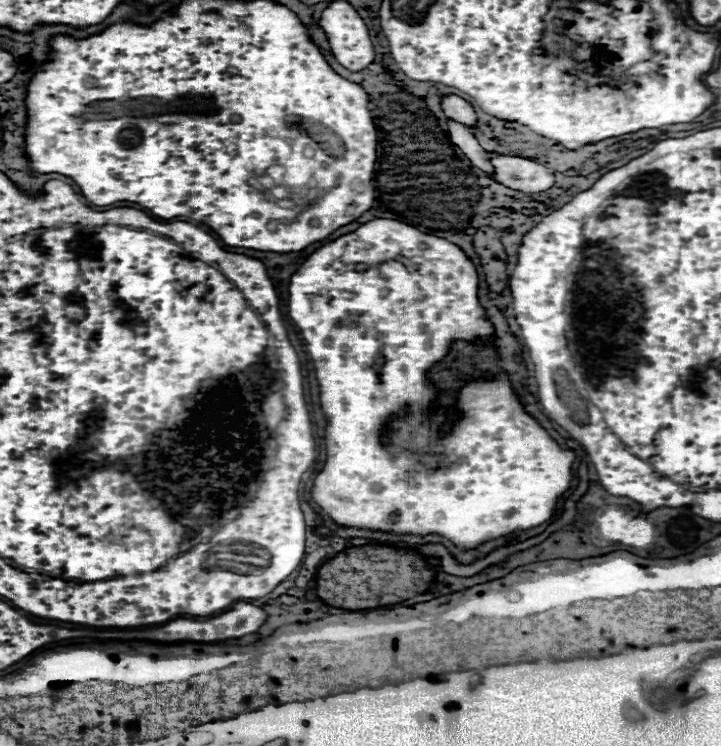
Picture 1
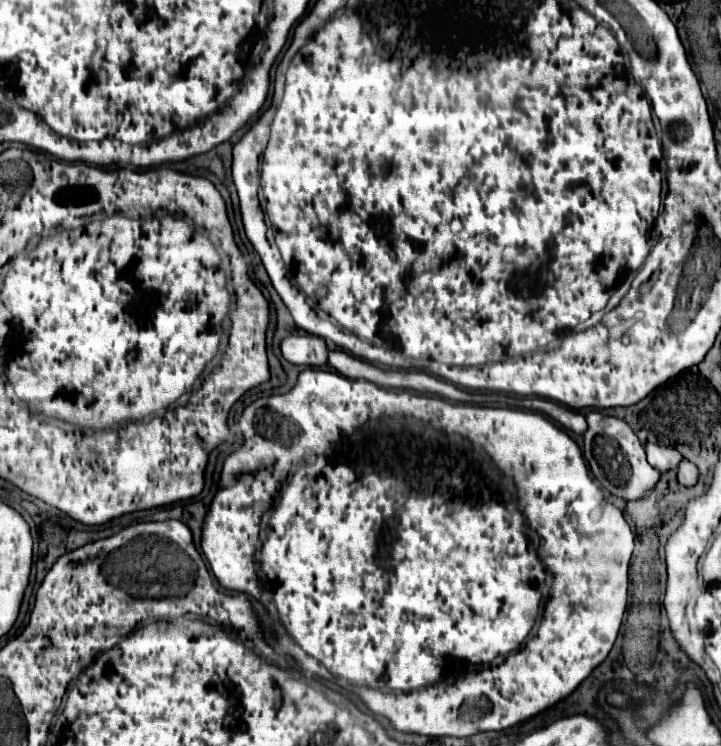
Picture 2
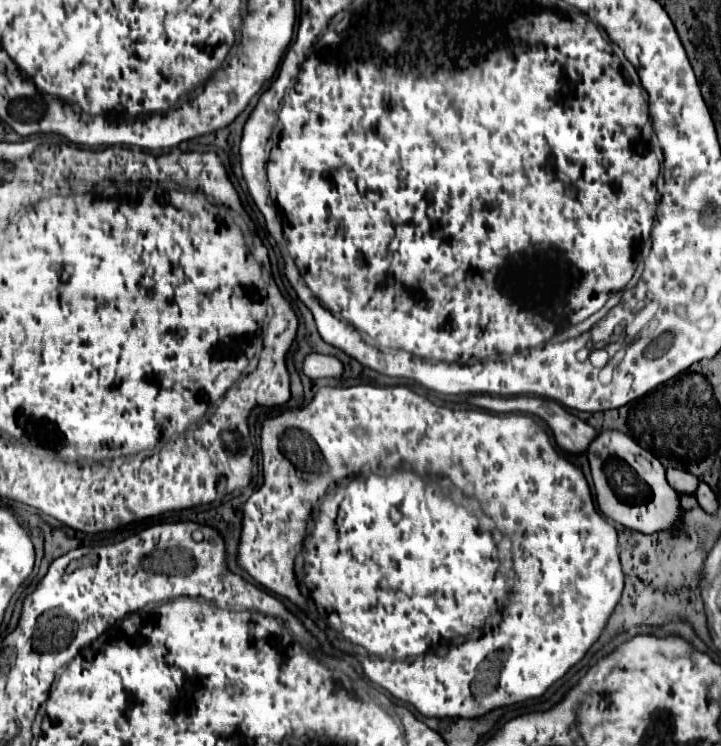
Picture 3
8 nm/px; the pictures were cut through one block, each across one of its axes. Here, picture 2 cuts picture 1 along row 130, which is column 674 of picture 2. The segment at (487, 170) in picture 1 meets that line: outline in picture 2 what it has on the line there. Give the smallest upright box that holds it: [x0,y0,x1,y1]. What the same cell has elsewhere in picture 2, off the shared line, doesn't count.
[646,444,682,472]

